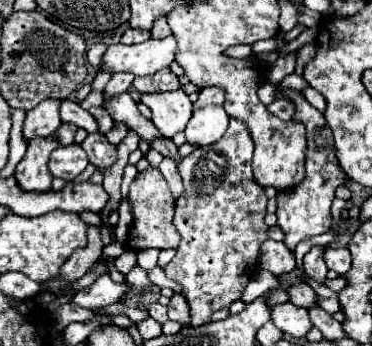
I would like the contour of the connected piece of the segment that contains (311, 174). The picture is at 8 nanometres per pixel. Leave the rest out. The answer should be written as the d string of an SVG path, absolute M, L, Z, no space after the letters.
M309 144L307 148L307 174L305 178L287 188L281 190L277 194L277 224L279 228L285 232L285 246L287 248L295 248L301 240L317 236L317 234L325 234L333 222L331 216L331 202L335 198L335 190L339 186L347 184L347 174L345 170L337 164L337 158L333 154L331 148L327 148L325 144L319 148L317 144Z

